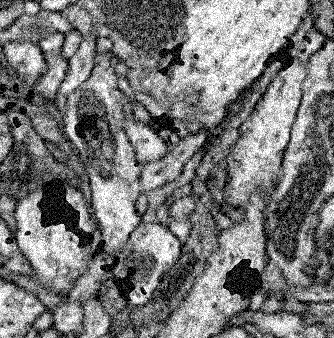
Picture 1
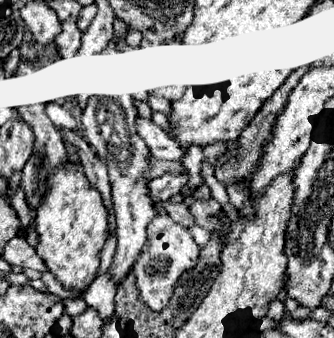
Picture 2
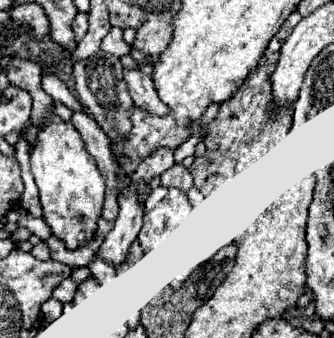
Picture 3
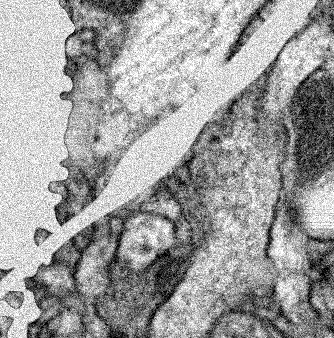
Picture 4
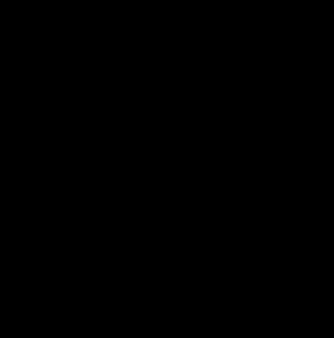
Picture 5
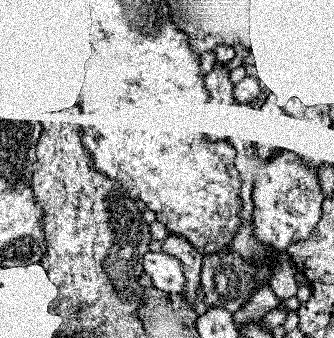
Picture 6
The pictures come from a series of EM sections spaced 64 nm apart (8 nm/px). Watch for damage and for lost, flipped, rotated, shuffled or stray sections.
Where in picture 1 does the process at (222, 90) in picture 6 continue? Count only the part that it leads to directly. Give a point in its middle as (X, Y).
(149, 145)

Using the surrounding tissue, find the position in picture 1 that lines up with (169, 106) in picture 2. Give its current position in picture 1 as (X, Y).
(147, 94)

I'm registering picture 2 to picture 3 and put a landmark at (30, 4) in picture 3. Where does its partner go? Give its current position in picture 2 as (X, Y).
(36, 0)

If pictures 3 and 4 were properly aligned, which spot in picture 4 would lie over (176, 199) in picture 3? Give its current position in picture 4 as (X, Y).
(160, 225)

